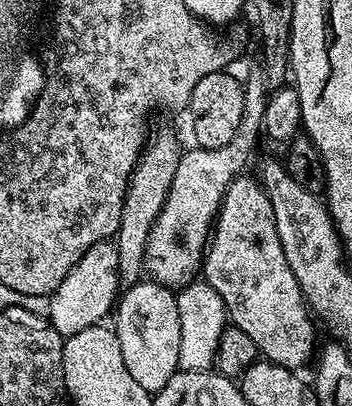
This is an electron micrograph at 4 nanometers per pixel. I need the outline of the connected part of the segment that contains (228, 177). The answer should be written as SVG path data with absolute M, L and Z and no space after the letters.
M254 70L244 80L244 114L240 126L225 146L219 148L191 147L191 152L183 151L178 158L176 174L168 190L168 198L148 234L146 243L146 272L149 279L171 290L181 289L199 275L202 258L218 218L224 194L235 176L250 160L258 136L263 131L265 106L268 97L266 77L261 71Z

